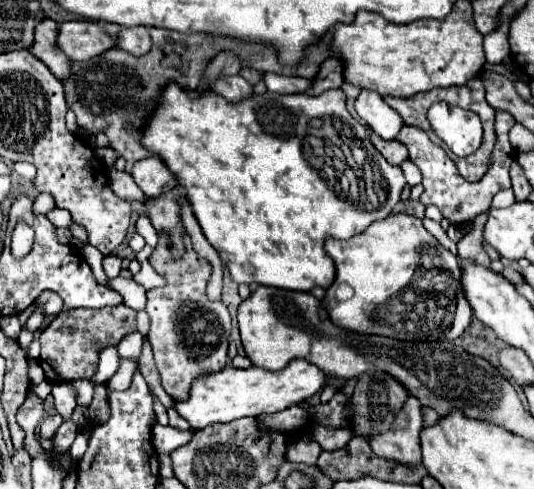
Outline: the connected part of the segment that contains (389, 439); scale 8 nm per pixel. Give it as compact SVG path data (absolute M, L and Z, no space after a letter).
M409 396L403 408L397 412L391 428L383 434L371 436L369 444L377 456L417 466L422 462L421 444L419 444L421 430L423 430L421 402L415 396Z

